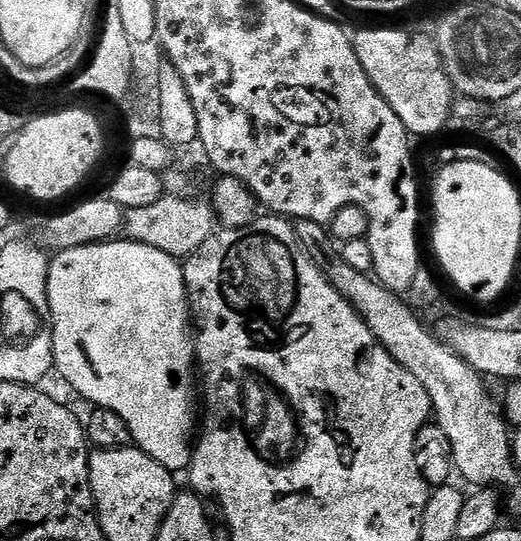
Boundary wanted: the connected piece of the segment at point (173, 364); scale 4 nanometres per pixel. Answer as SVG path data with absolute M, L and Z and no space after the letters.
M110 239L107 241L99 241L95 245L80 245L79 247L71 247L70 249L62 249L54 252L54 254L54 257L51 257L51 260L49 261L49 271L45 278L45 296L49 298L47 316L53 320L53 342L51 342L51 348L53 351L53 364L56 372L61 372L62 379L65 380L66 383L69 384L83 400L90 401L90 406L98 409L106 409L107 411L115 411L115 415L119 415L119 419L123 419L123 423L127 423L132 444L136 446L136 448L143 450L143 452L151 459L158 461L164 469L168 469L170 471L178 471L177 469L181 469L181 471L188 470L190 463L193 462L193 451L195 446L195 427L193 431L193 373L195 377L195 337L191 332L191 310L189 308L189 295L185 291L185 270L182 262L178 260L178 258L167 255L155 247L128 239Z

